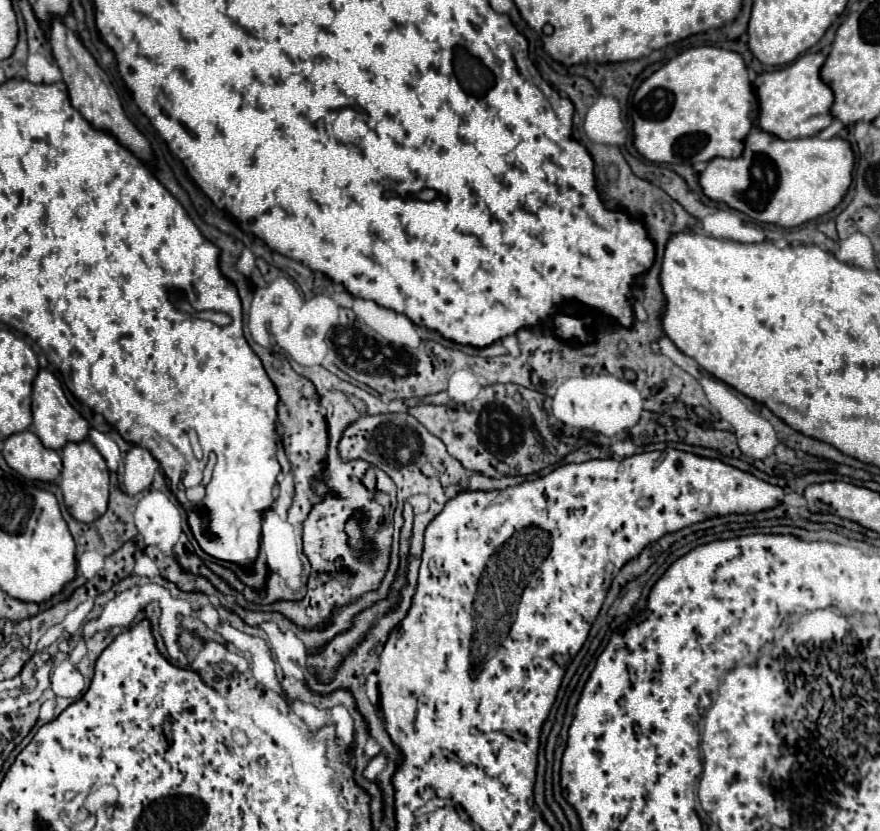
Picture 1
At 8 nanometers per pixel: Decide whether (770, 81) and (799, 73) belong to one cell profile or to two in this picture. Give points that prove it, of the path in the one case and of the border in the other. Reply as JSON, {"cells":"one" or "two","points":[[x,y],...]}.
{"cells":"one","points":[[779,86]]}

